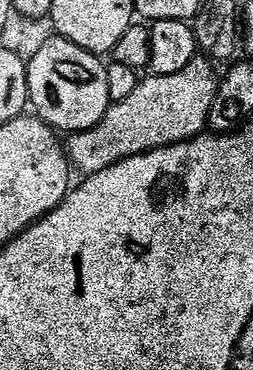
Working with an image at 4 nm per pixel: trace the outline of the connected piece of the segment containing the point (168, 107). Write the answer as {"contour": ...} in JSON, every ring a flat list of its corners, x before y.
{"contour":[[197,58,190,62,190,66,186,66,186,70,178,70,178,74,170,74,169,76,149,75,147,78,141,79,139,86,134,90,134,94,130,94,130,98,126,98,122,102,112,104,95,128,75,133,69,139,72,141,67,141,66,151,75,171,77,173,84,172,80,174,101,172,131,156,137,156,155,148,165,148,183,140,192,140,201,135,207,129,210,106,216,100,218,76,212,73,212,68,214,68,212,60]]}

